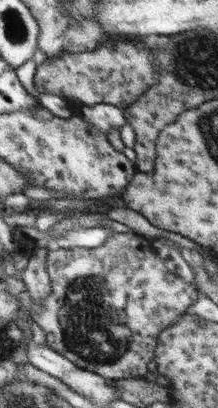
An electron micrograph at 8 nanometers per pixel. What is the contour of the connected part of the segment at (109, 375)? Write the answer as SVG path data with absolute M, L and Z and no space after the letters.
M134 232L113 233L103 246L94 249L51 249L46 262L51 281L50 295L42 303L32 301L29 313L46 332L47 346L77 368L108 381L143 379L148 372L147 365L155 358L160 332L179 322L180 316L199 300L199 290L168 271L156 256L155 242L155 239Z

